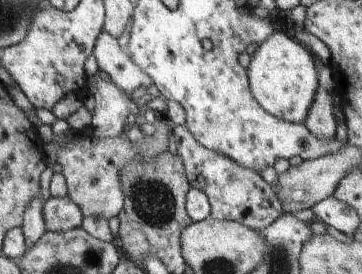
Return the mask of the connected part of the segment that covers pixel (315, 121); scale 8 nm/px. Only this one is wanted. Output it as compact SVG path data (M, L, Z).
M313 55L318 75L318 88L308 109L305 125L319 139L329 139L337 134L337 122L333 113L333 89L335 78L331 64L324 65L320 58Z

